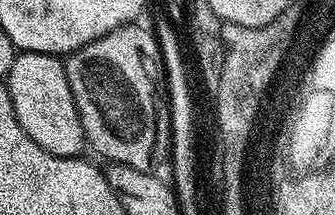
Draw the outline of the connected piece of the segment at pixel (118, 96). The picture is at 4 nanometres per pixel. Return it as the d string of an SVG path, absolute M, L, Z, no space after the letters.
M125 25L119 27L110 33L106 33L102 37L98 37L94 41L90 41L85 47L79 47L77 51L71 52L71 54L67 56L64 68L66 69L68 84L72 90L72 96L76 102L76 111L80 115L80 124L84 130L87 146L89 148L93 147L93 149L104 158L104 161L130 165L139 171L152 171L154 167L152 162L155 161L156 155L167 156L170 151L169 116L166 114L166 99L162 94L161 80L159 79L160 83L156 80L156 67L158 71L158 64L161 62L160 46L157 43L157 36L149 29L148 32L146 28L136 26L137 25Z

